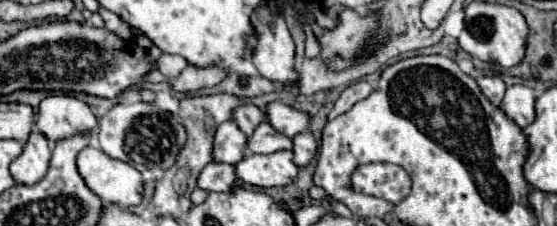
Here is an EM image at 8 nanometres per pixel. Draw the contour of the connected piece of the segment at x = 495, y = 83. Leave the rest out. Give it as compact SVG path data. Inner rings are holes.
M487 76L487 78L479 78L477 84L479 84L479 88L483 90L483 94L491 100L491 104L501 106L503 94L505 94L505 90L507 90L507 84L505 84L501 78L497 78L497 76Z

